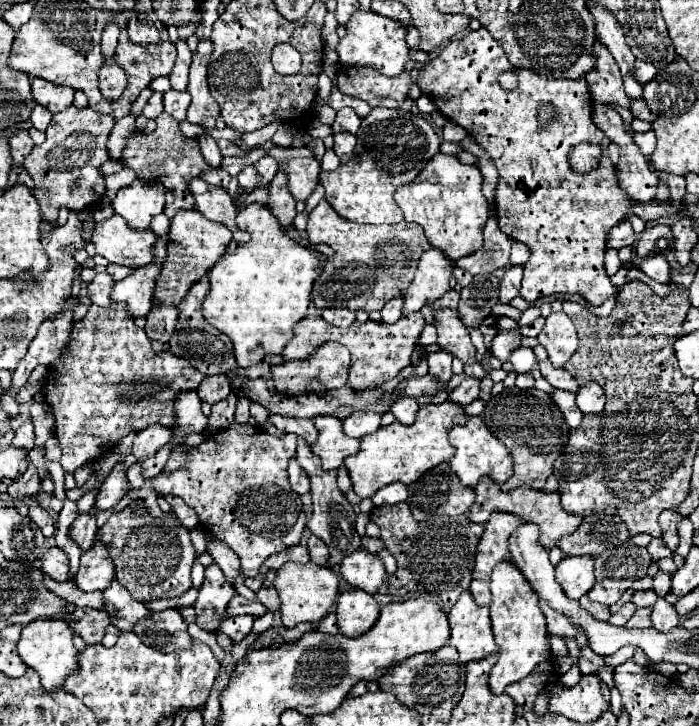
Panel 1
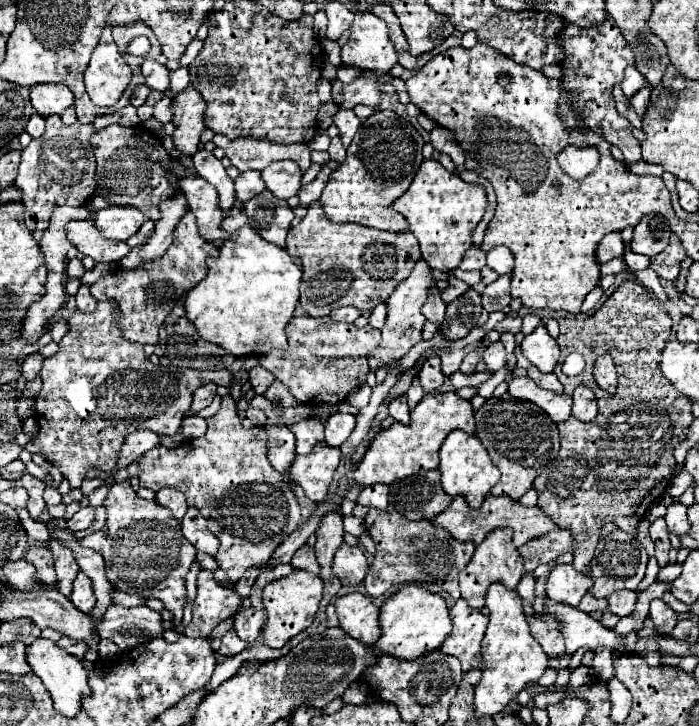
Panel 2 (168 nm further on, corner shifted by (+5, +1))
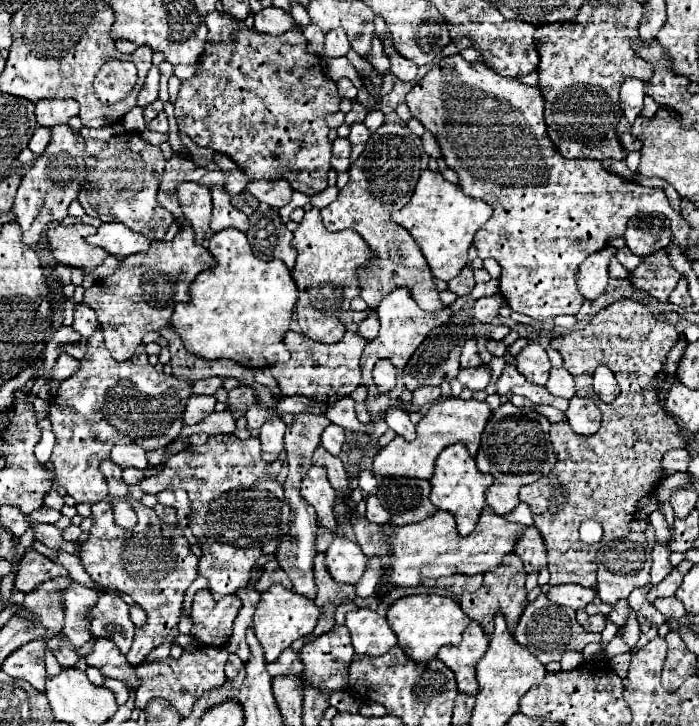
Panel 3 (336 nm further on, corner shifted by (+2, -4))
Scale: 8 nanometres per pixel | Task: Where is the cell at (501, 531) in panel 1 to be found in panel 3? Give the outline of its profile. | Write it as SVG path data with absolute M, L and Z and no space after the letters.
M509 553L503 557L501 565L495 571L483 573L483 585L475 593L463 593L461 597L461 609L463 613L471 619L477 621L487 635L491 635L493 629L493 619L497 613L505 615L507 627L511 633L515 633L515 623L519 621L519 615L523 613L523 607L527 607L527 591L525 591L525 569L521 559L517 559L515 553Z

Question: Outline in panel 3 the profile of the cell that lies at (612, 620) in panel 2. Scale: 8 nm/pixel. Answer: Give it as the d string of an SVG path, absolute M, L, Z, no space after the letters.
M577 611L577 623L591 633L601 633L605 627L605 617L603 615L587 615L585 611Z

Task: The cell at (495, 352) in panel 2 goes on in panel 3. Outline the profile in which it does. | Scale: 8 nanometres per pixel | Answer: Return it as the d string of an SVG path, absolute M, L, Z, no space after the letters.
M485 365L475 367L475 369L461 369L457 375L459 383L471 391L481 391L491 383L491 375Z

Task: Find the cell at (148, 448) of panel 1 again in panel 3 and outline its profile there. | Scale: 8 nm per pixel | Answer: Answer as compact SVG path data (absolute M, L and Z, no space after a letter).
M115 445L111 449L109 459L113 463L117 463L121 469L127 467L135 467L135 469L145 469L147 463L147 453L141 447L133 447L133 445Z

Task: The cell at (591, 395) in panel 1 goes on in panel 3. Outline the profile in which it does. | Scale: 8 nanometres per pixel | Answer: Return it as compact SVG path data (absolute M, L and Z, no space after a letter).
M573 397L569 401L569 409L565 411L565 417L571 429L583 437L597 433L601 423L601 411L597 409L595 401L589 397Z

